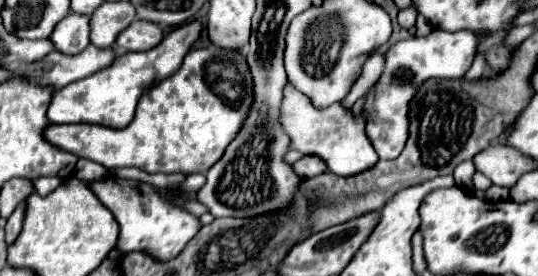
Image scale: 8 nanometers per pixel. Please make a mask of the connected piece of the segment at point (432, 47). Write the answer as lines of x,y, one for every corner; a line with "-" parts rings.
433,29
425,37
411,37
405,41
395,43
387,51
387,63
385,71
379,77
379,81
369,89
367,103
363,109
367,111
367,133
371,137
371,143
379,155
379,159
397,159
405,147
407,141
407,111
409,111
409,99
413,97
413,91
417,91
417,83
423,83
431,77
463,77
481,43
481,35
477,31
443,31

